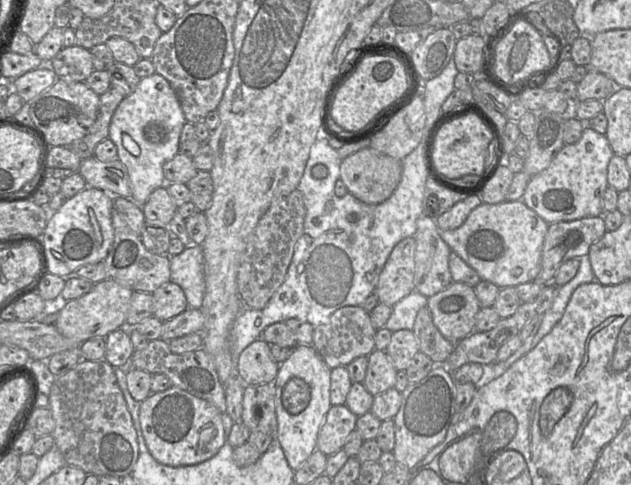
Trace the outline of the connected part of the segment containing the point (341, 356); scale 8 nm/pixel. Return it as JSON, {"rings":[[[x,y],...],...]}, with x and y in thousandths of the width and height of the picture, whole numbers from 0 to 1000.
{"rings":[[[545,631],[534,637],[520,660],[498,674],[494,713],[526,761],[550,755],[571,734],[583,734],[594,722],[596,682],[588,666],[586,643],[574,631]]]}

